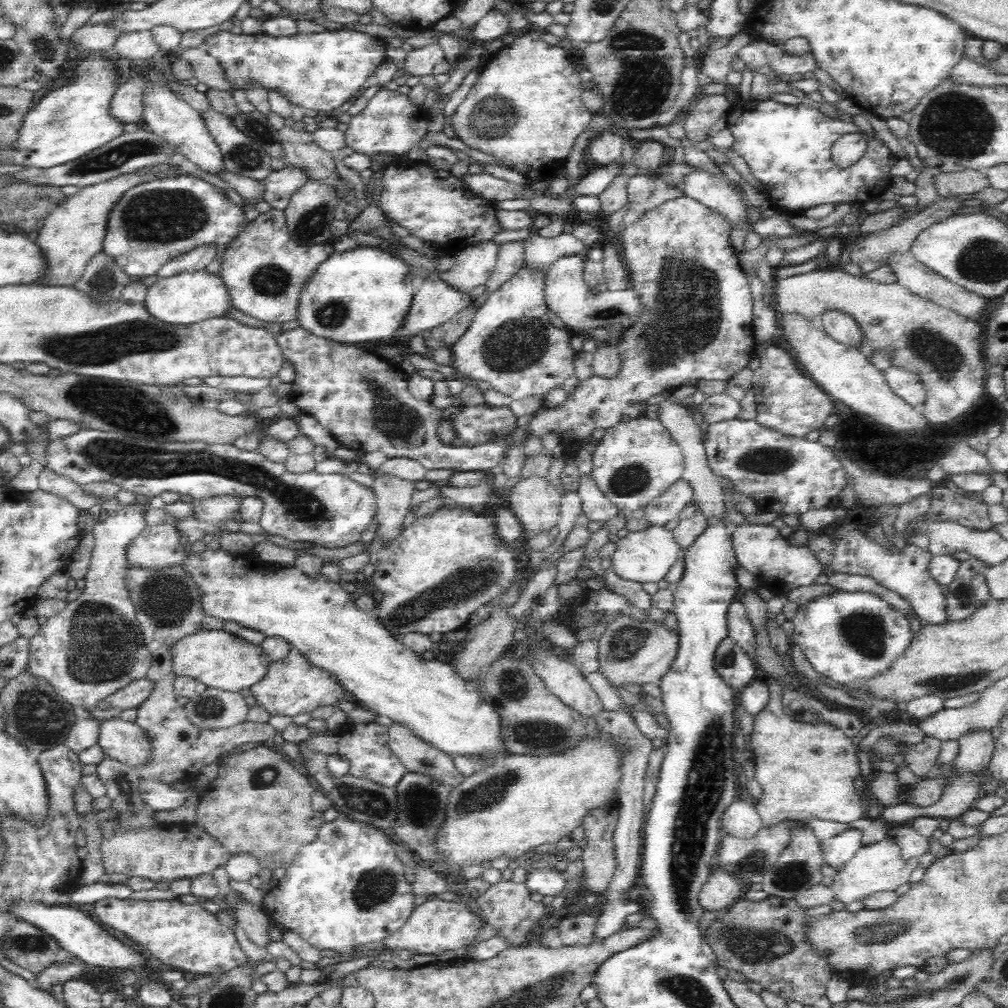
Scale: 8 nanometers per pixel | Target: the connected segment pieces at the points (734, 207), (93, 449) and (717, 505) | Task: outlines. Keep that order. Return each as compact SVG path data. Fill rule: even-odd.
M700 170L692 172L692 176L686 176L686 180L680 185L690 198L706 205L710 211L722 215L731 230L746 230L744 250L752 250L761 244L761 237L756 234L754 224L751 224L748 218L747 207L724 180Z
M79 429L66 438L49 440L44 448L42 469L52 470L67 476L80 485L111 482L122 490L134 492L140 499L150 500L160 492L176 492L184 499L206 498L206 496L260 497L263 511L259 525L270 536L280 536L288 542L306 542L314 547L344 548L360 543L362 534L374 525L377 515L377 498L374 489L350 479L340 473L320 474L315 471L292 474L257 452L243 451L233 444L164 443L135 439L119 431L102 432L94 429Z
M664 401L659 404L659 419L664 425L664 428L672 435L672 438L679 444L681 448L685 465L683 473L681 474L681 480L690 484L693 488L693 498L698 502L701 513L708 518L708 516L714 516L714 514L724 514L724 491L722 491L722 485L718 481L718 477L712 472L712 469L707 463L707 456L705 453L705 446L702 443L700 427L694 423L692 414L686 410L680 403L674 403L674 401Z

